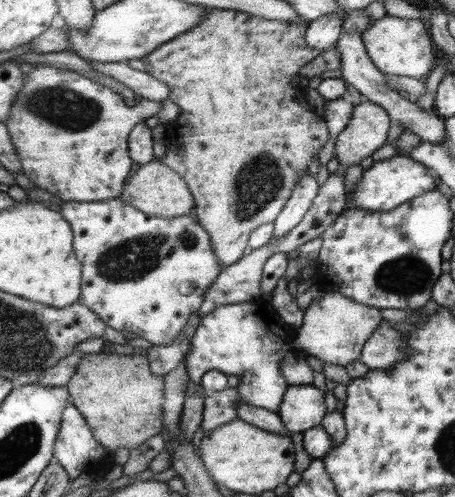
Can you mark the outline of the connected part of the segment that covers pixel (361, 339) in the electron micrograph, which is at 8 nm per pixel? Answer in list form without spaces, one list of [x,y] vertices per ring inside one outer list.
[[[325,292],[322,297],[314,299],[310,303],[306,312],[307,315],[303,317],[303,323],[296,329],[294,334],[293,350],[304,355],[316,356],[320,362],[337,364],[344,367],[359,358],[364,343],[383,321],[381,308],[374,308],[354,302],[354,300],[346,298],[346,296],[339,292]]]

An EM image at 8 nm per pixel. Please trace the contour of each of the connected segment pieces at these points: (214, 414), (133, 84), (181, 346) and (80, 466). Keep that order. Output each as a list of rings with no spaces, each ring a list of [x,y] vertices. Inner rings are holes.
[[[235,388],[211,392],[204,400],[201,428],[204,433],[237,418],[236,405],[242,399]]]
[[[87,60],[87,62],[104,76],[110,76],[118,82],[122,82],[140,95],[142,99],[154,102],[162,102],[170,96],[170,89],[159,80],[150,76],[146,71],[134,69],[128,65],[128,62],[109,63]]]
[[[182,335],[178,337],[170,346],[152,345],[147,350],[152,372],[156,372],[156,376],[166,377],[183,361],[189,347],[183,343]]]
[[[72,403],[67,404],[55,443],[54,460],[62,464],[72,481],[82,472],[103,474],[114,463],[111,452],[94,440],[91,426],[86,424],[84,418]]]

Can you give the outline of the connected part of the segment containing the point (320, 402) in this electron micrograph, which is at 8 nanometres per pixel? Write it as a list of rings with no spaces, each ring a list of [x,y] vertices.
[[[290,385],[279,408],[287,434],[318,426],[326,414],[325,394],[314,385]]]

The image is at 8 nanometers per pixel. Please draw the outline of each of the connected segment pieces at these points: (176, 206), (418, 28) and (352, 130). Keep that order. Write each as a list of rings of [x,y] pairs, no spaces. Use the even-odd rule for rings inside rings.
[[[155,159],[146,165],[140,165],[140,169],[132,176],[119,196],[128,204],[135,205],[137,209],[145,213],[159,217],[177,217],[193,215],[195,199],[187,182],[174,169],[164,165],[161,160]]]
[[[388,14],[375,20],[361,32],[368,56],[371,56],[380,70],[388,75],[428,78],[436,67],[436,56],[434,56],[433,38],[428,34],[424,23],[422,18],[390,18]]]
[[[365,100],[353,108],[353,114],[344,132],[336,138],[336,158],[339,167],[360,165],[360,160],[386,145],[390,118],[386,109]]]

